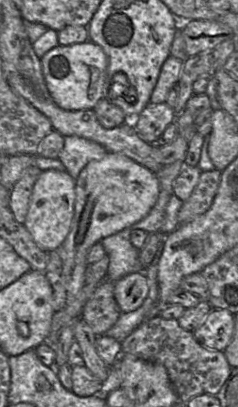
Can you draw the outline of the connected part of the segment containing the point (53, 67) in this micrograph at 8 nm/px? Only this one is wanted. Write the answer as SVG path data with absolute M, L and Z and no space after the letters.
M87 40L67 46L58 45L40 60L47 88L60 108L68 111L93 109L100 99L108 95L108 58L102 47L96 43Z

